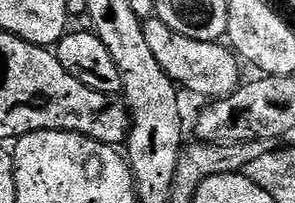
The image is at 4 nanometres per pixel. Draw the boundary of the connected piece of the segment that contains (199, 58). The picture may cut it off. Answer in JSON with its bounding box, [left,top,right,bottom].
[143,16,241,100]

